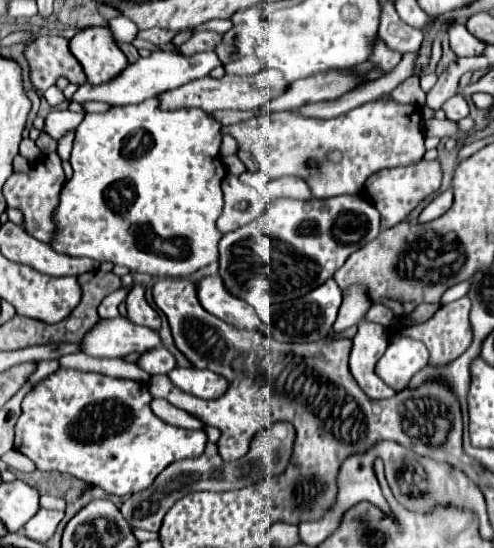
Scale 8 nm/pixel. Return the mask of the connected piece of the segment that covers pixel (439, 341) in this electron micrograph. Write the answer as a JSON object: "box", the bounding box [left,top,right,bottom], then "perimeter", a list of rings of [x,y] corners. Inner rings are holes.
{"box":[398,296,474,365],"perimeter":[[[465,296],[450,303],[450,305],[440,307],[436,311],[436,315],[432,319],[428,319],[426,323],[404,327],[398,332],[413,339],[420,339],[430,351],[430,363],[444,365],[444,363],[456,359],[460,353],[464,353],[472,343],[474,333],[472,333],[472,325],[470,325],[470,309],[472,309],[472,303],[468,296]]]}

